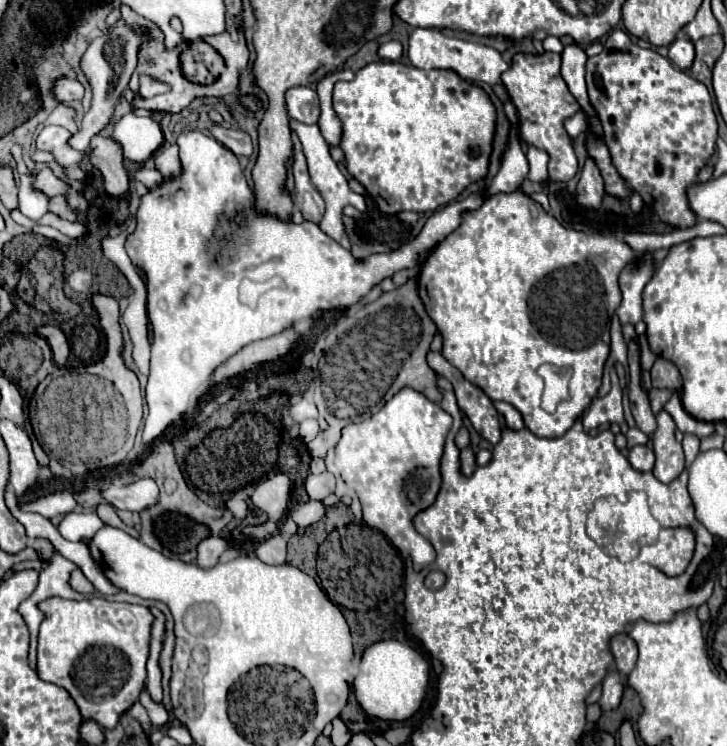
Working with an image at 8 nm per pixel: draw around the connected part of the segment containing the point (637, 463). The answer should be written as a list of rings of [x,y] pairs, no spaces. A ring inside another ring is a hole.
[[[637,445],[629,451],[629,463],[637,469],[637,471],[651,471],[653,463],[655,463],[655,455],[649,447],[645,445]]]

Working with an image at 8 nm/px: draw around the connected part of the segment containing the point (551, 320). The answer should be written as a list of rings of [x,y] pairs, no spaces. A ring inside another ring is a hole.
[[[519,191],[517,195],[501,193],[489,197],[477,211],[463,215],[461,227],[447,235],[421,265],[417,285],[427,315],[435,321],[443,337],[441,353],[445,359],[491,399],[511,403],[521,413],[529,431],[539,437],[561,437],[589,409],[601,387],[603,365],[609,355],[609,323],[621,303],[617,277],[633,257],[633,249],[625,241],[565,229],[527,195]],[[543,363],[551,363],[559,369],[571,367],[571,383],[577,383],[577,397],[561,403],[553,415],[541,409],[541,379],[537,377],[537,367]]]

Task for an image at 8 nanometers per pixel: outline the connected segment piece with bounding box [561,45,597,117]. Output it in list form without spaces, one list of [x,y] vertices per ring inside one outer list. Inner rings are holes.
[[[567,45],[561,59],[563,59],[561,77],[565,79],[573,97],[579,101],[581,111],[585,113],[585,117],[597,117],[597,111],[593,109],[593,105],[589,103],[589,97],[587,97],[587,85],[585,85],[587,55],[585,55],[585,51],[579,45]]]

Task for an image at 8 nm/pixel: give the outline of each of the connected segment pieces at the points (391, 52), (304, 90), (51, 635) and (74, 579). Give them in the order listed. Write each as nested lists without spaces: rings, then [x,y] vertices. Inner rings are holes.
[[[389,41],[389,43],[383,43],[379,47],[379,55],[383,59],[389,59],[389,61],[397,61],[401,57],[401,53],[403,53],[403,47],[399,41]]]
[[[293,87],[285,93],[287,113],[291,119],[305,125],[315,125],[319,119],[319,97],[309,87]]]
[[[51,597],[41,603],[41,609],[47,617],[39,627],[37,641],[39,677],[67,689],[81,709],[83,719],[93,719],[103,729],[113,729],[145,687],[151,611],[143,605],[113,603],[103,597],[89,601]]]
[[[75,569],[75,571],[73,571],[73,575],[71,575],[71,587],[73,587],[75,591],[79,591],[79,593],[91,593],[91,595],[97,593],[95,587],[87,581],[87,577],[83,575],[81,569]]]

